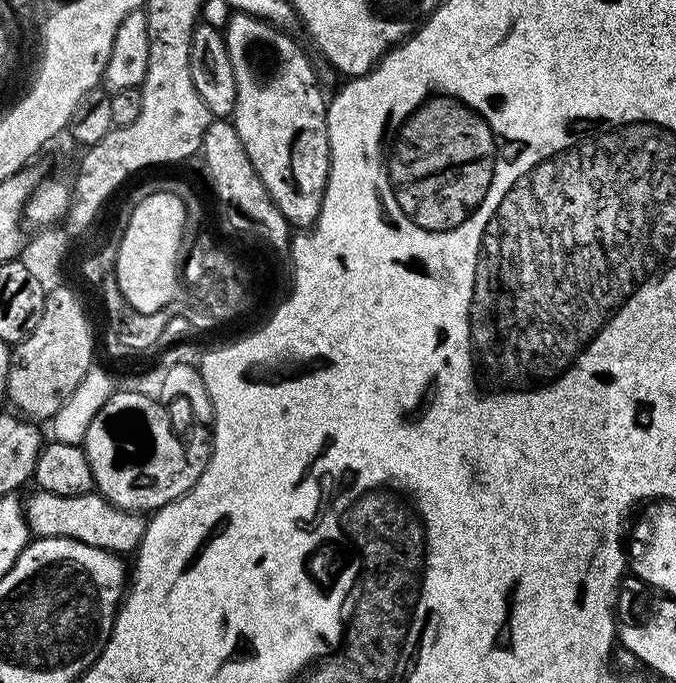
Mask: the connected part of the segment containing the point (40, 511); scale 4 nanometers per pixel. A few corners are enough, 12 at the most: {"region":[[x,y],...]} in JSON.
{"region":[[39,490],[26,500],[33,537],[117,554],[139,549],[141,513],[95,491]]}

